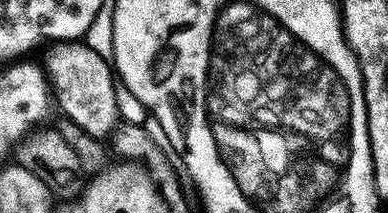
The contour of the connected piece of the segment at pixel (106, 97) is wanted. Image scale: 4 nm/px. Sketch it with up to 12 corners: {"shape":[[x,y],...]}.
{"shape":[[85,41],[49,49],[61,115],[112,136],[119,87],[110,60]]}

